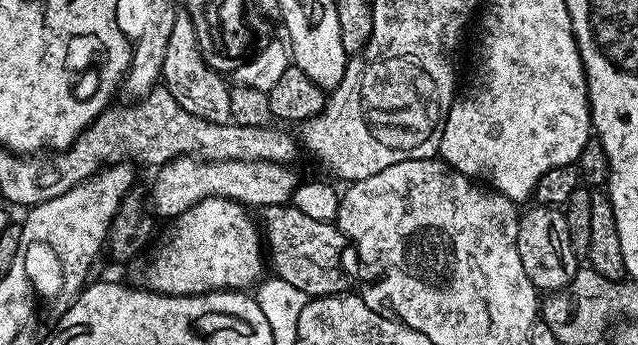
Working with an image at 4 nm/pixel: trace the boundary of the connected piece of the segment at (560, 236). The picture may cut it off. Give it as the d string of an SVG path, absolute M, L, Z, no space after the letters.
M545 205L527 206L518 220L518 248L520 265L528 273L528 281L539 292L549 293L567 287L580 266L579 256L574 254L572 241L568 241L568 221L565 210Z

